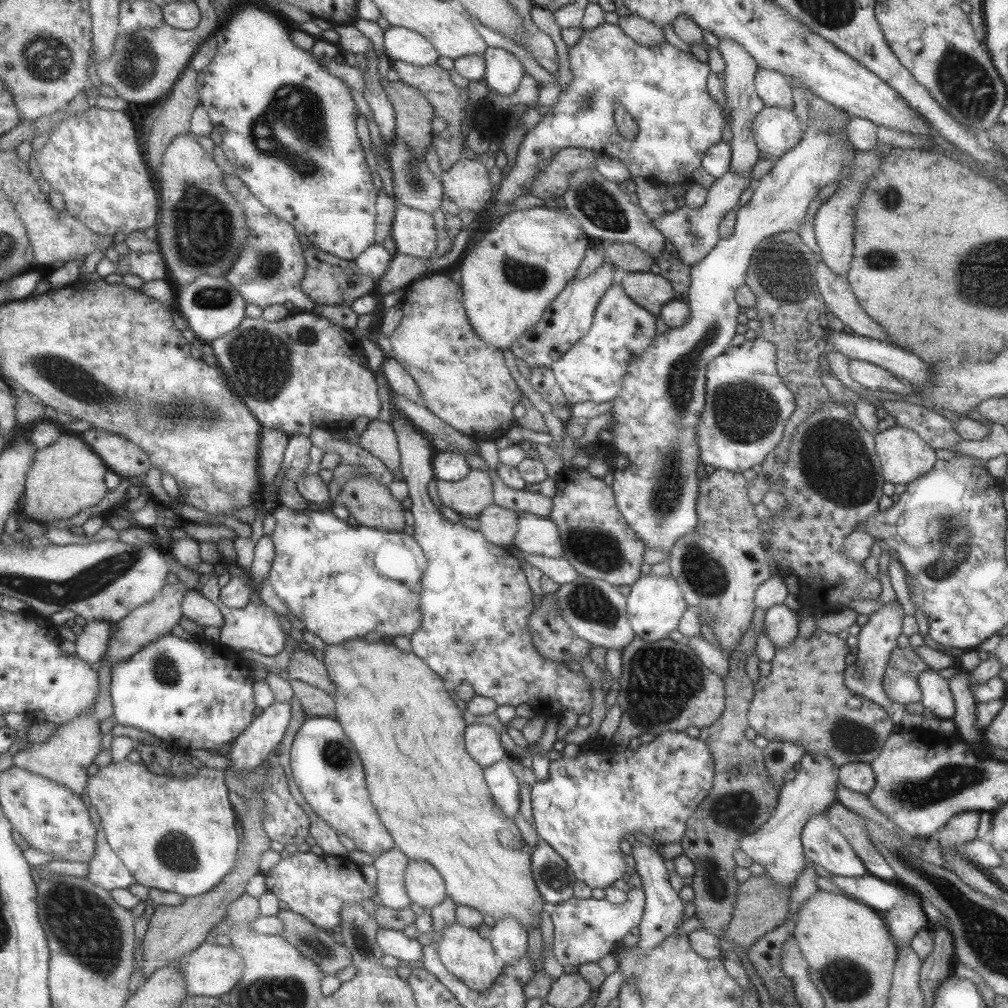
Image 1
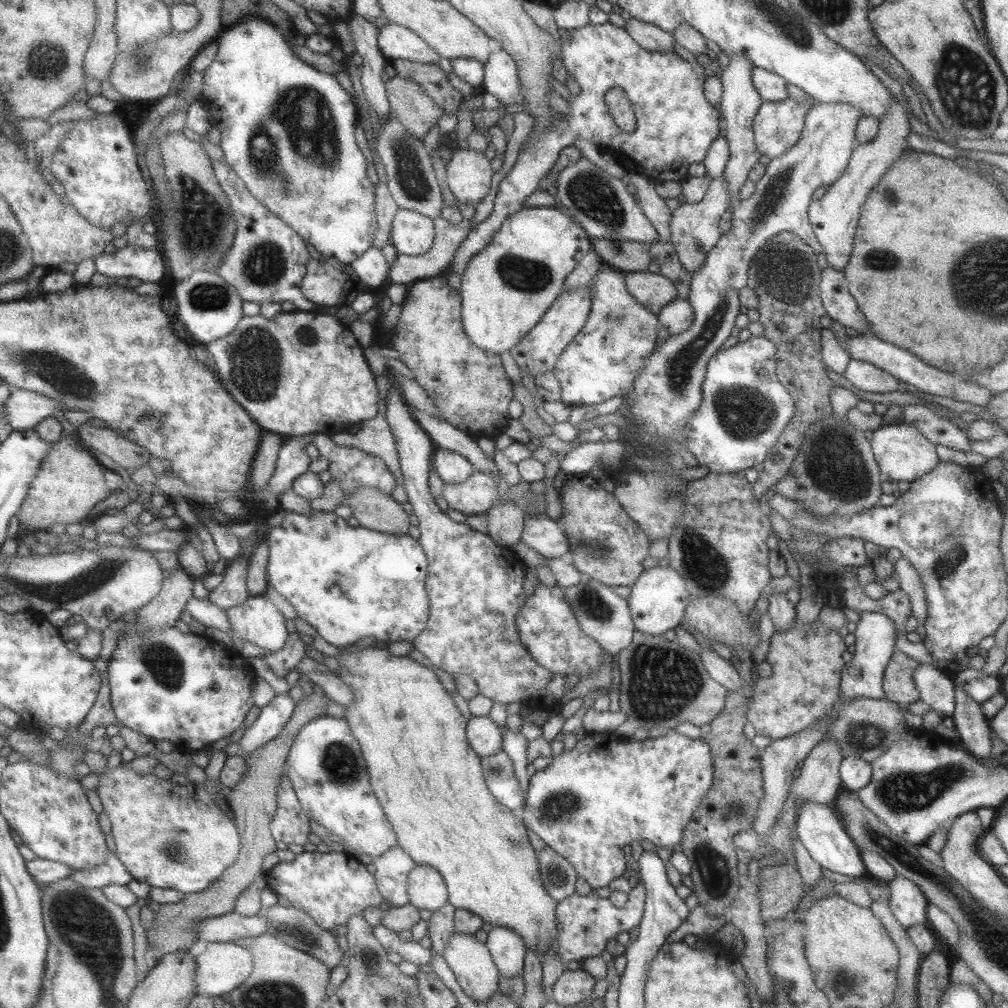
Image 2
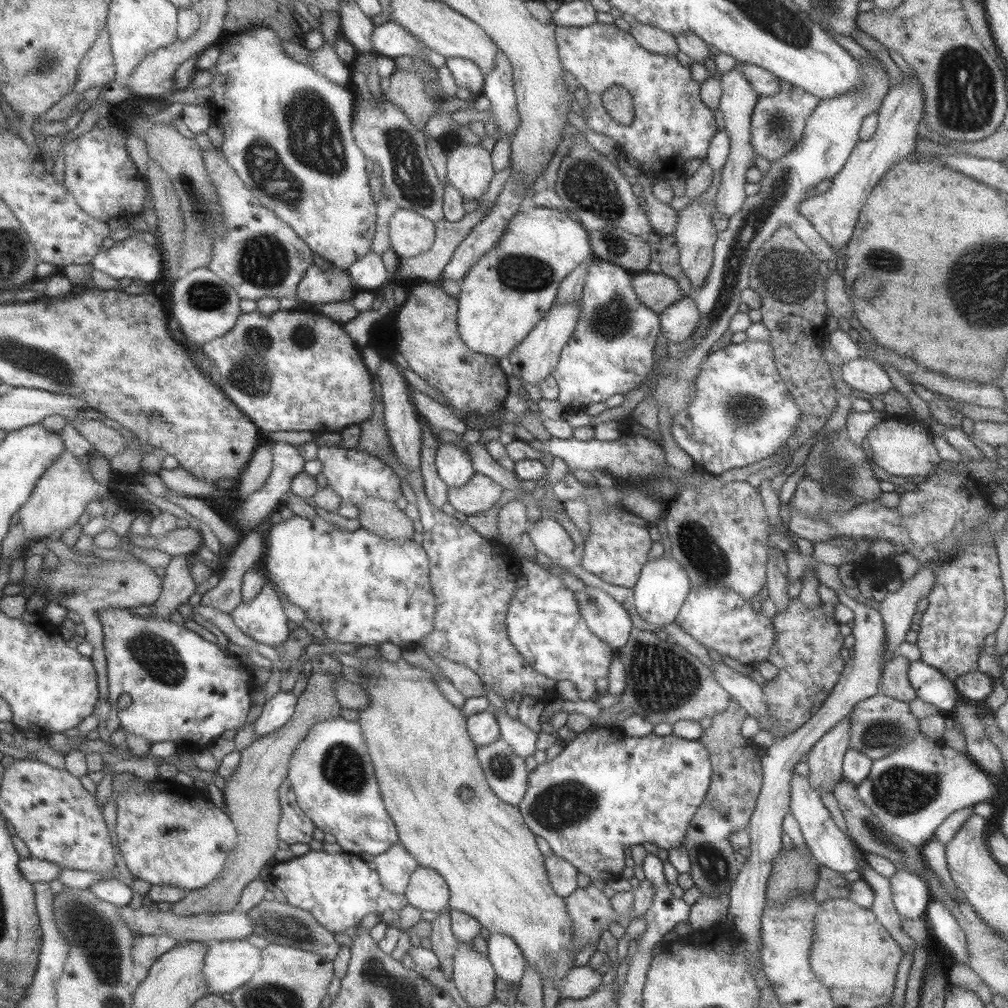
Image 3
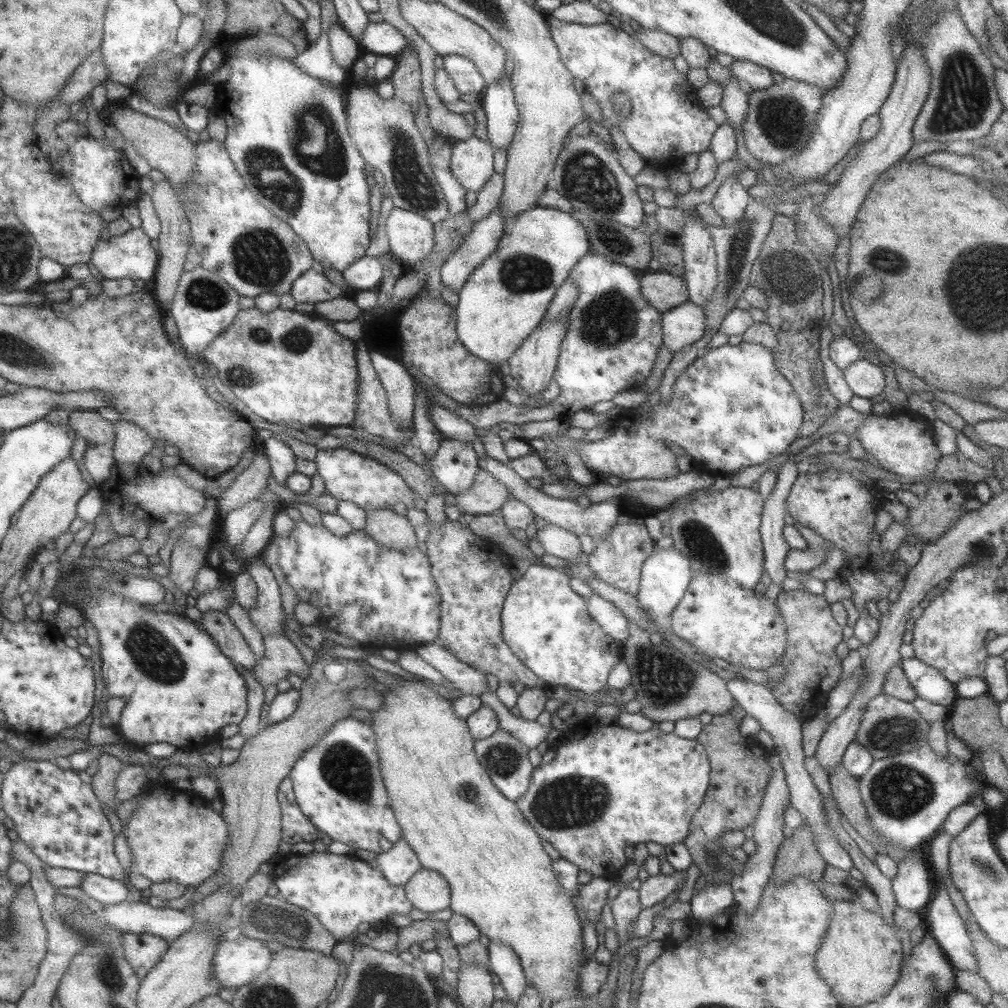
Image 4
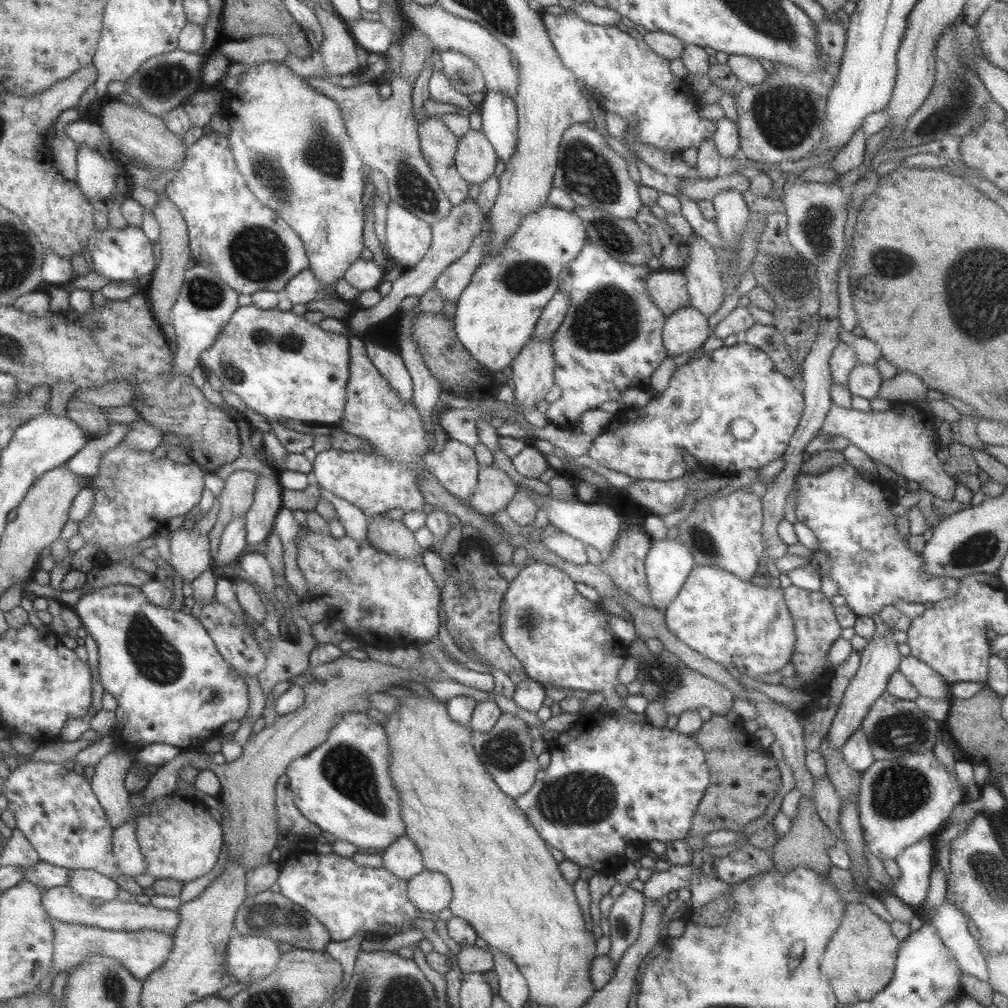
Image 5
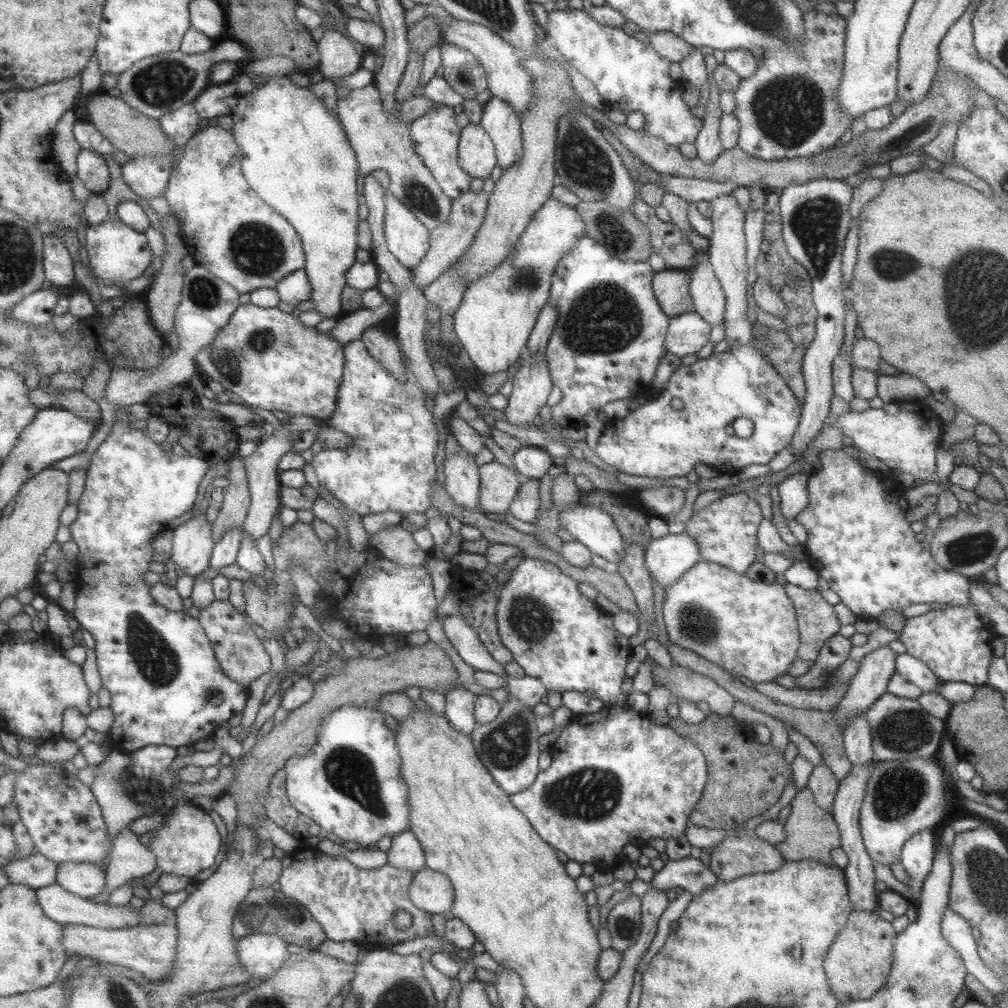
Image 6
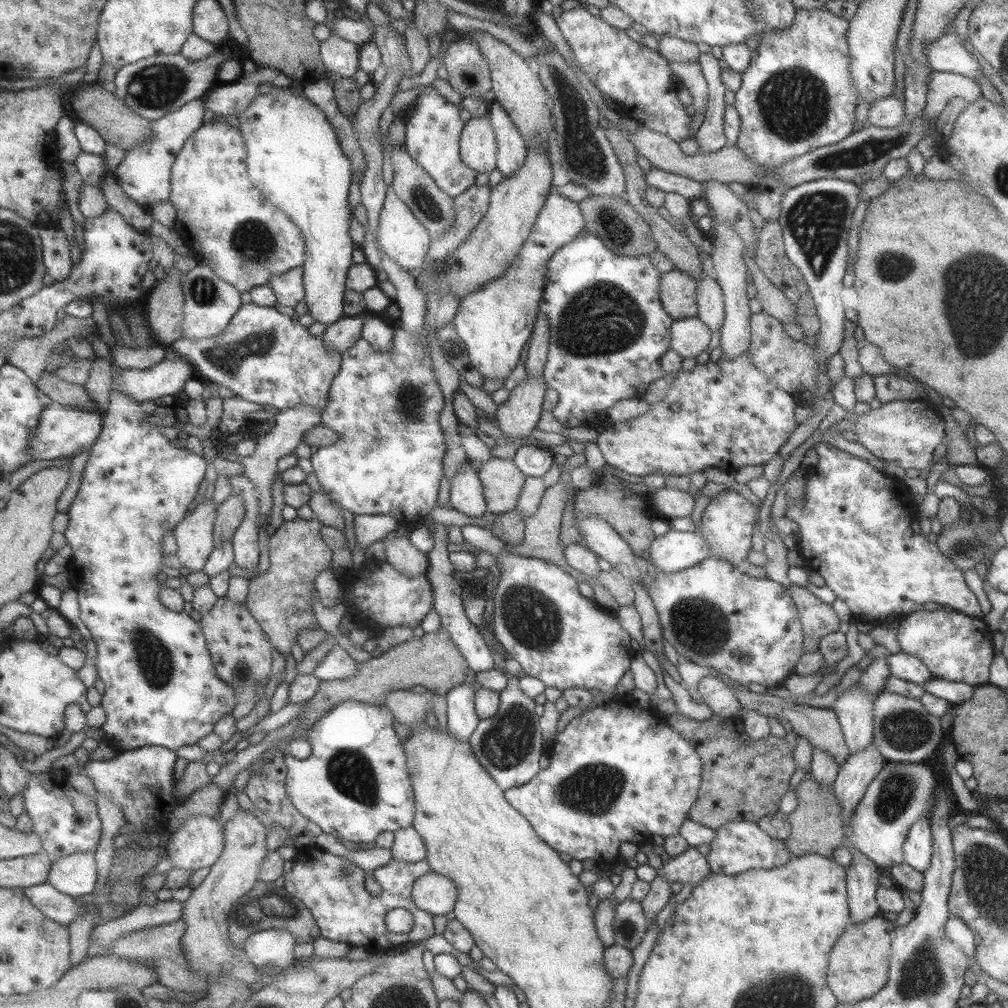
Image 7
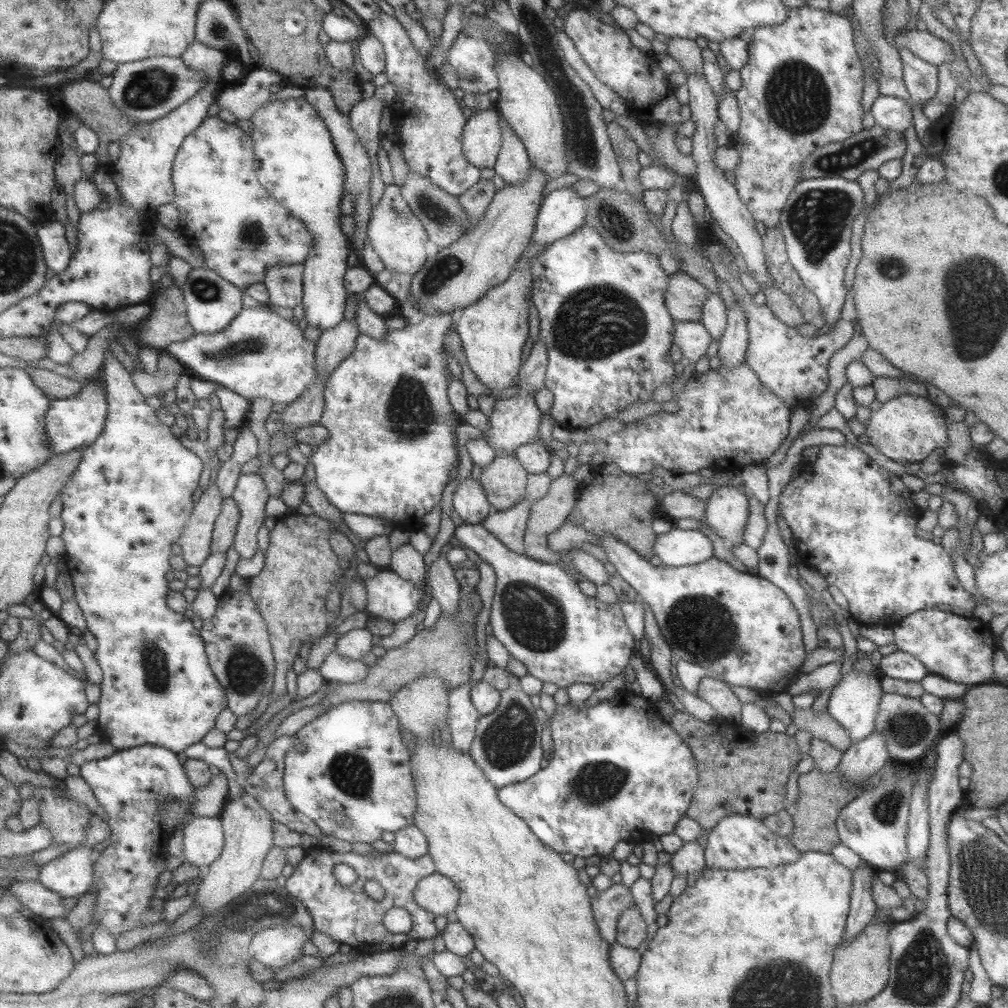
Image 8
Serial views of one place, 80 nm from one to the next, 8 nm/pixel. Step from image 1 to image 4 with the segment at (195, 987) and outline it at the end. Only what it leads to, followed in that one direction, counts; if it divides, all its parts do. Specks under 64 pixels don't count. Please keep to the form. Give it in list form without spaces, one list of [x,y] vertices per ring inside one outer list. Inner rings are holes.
[[[241,934],[233,941],[226,941],[223,938],[218,942],[212,960],[212,973],[221,988],[233,988],[233,986],[249,984],[253,978],[257,978],[262,972],[266,971],[272,952],[265,947],[264,943]]]

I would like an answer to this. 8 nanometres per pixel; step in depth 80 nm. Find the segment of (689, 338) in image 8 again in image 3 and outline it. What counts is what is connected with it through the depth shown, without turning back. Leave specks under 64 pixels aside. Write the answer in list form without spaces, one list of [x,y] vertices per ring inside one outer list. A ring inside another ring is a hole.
[[[692,296],[682,297],[660,312],[660,334],[668,342],[683,342],[697,328],[700,316]]]

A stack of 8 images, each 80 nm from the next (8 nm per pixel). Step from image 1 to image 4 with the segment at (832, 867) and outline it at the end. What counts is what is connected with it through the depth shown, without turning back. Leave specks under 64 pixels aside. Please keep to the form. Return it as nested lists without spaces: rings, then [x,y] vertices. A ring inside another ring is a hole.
[[[731,679],[725,680],[727,690],[731,693],[734,702],[739,705],[747,715],[752,716],[757,720],[759,727],[767,732],[774,743],[774,747],[778,750],[778,757],[782,769],[784,770],[784,777],[788,786],[790,794],[790,803],[792,807],[799,812],[803,823],[810,826],[811,832],[814,834],[814,843],[818,853],[826,864],[837,868],[837,870],[849,872],[854,866],[849,854],[843,849],[829,827],[825,824],[825,815],[822,805],[822,796],[813,785],[811,777],[803,767],[803,760],[805,755],[802,749],[802,735],[801,726],[802,720],[793,716],[789,711],[779,706],[776,698],[773,696],[771,688],[765,685],[755,684],[747,680]]]

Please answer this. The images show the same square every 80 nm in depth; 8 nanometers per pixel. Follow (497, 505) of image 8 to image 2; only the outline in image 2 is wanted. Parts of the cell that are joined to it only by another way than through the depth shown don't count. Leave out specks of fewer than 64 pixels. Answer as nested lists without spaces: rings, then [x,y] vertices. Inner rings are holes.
[[[474,470],[463,482],[444,483],[441,496],[449,508],[468,516],[485,513],[496,503],[499,494],[494,478]]]

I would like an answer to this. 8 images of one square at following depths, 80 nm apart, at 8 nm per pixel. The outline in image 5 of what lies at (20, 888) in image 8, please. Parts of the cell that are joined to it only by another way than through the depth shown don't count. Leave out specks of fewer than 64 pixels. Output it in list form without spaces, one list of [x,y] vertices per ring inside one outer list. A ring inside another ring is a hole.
[[[66,884],[46,888],[40,894],[40,903],[46,915],[59,922],[71,923],[83,926],[96,926],[105,930],[136,931],[139,929],[158,930],[171,933],[178,923],[178,912],[157,908],[151,903],[140,905],[133,899],[129,901],[119,901],[115,898],[105,901],[99,906],[93,906],[90,900],[86,900],[75,894]]]

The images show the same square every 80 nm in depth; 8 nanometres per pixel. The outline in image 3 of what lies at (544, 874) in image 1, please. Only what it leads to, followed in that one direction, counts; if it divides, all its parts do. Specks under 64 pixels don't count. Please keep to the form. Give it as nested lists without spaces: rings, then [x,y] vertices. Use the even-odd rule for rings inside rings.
[[[555,854],[544,856],[545,874],[557,896],[565,898],[578,886],[576,885],[577,870],[570,862]]]

